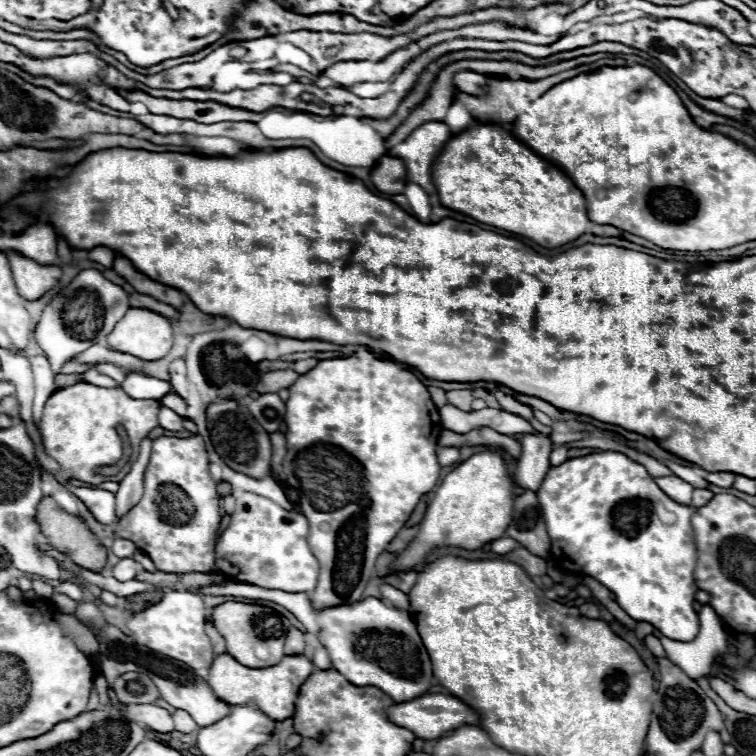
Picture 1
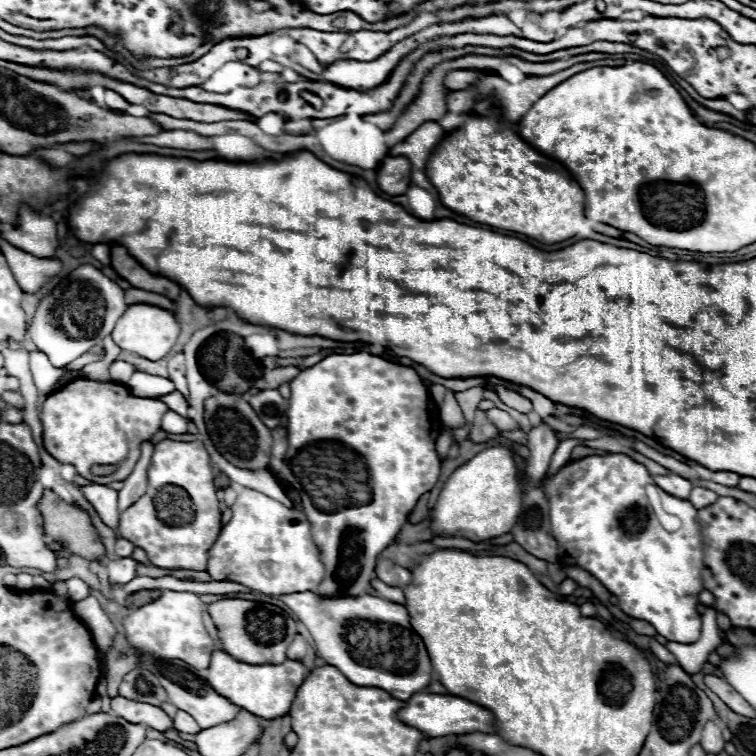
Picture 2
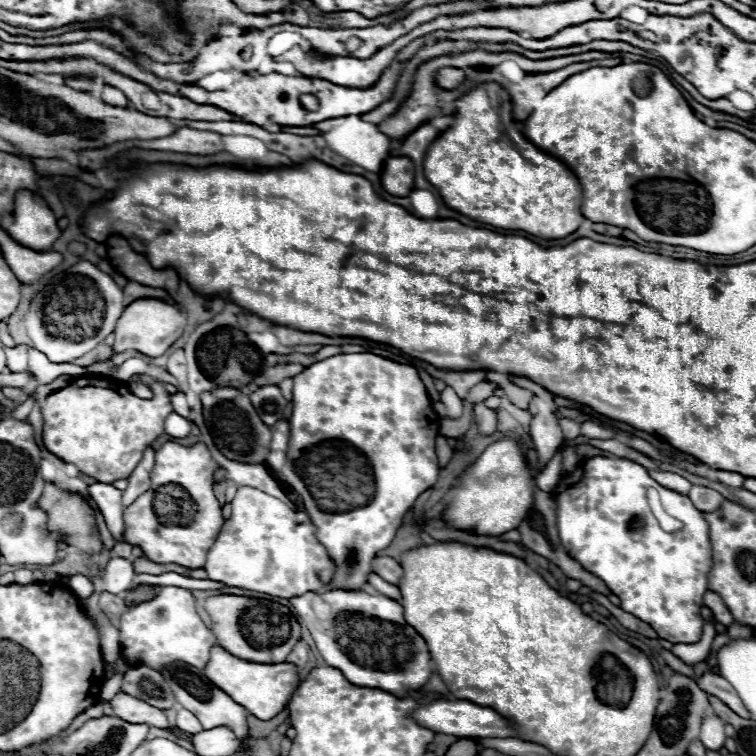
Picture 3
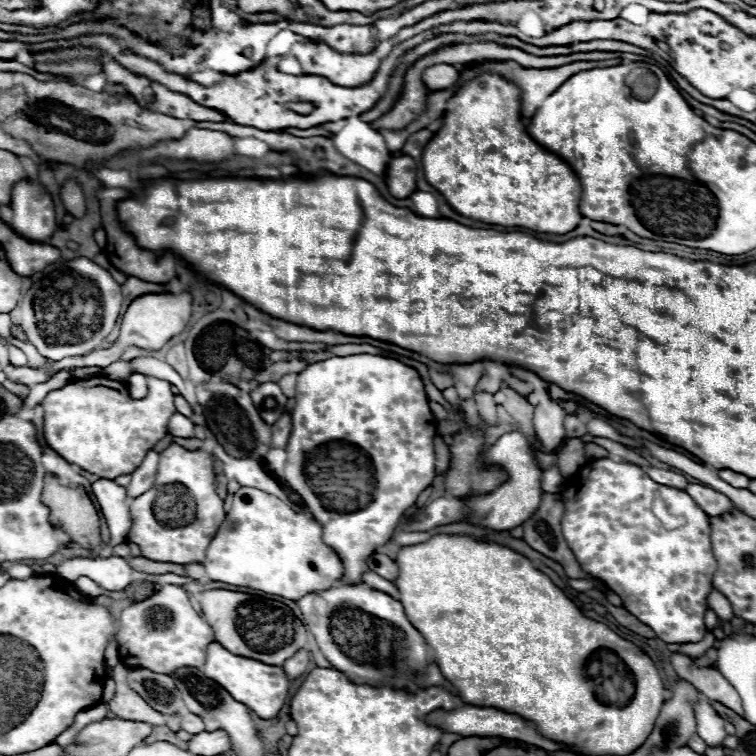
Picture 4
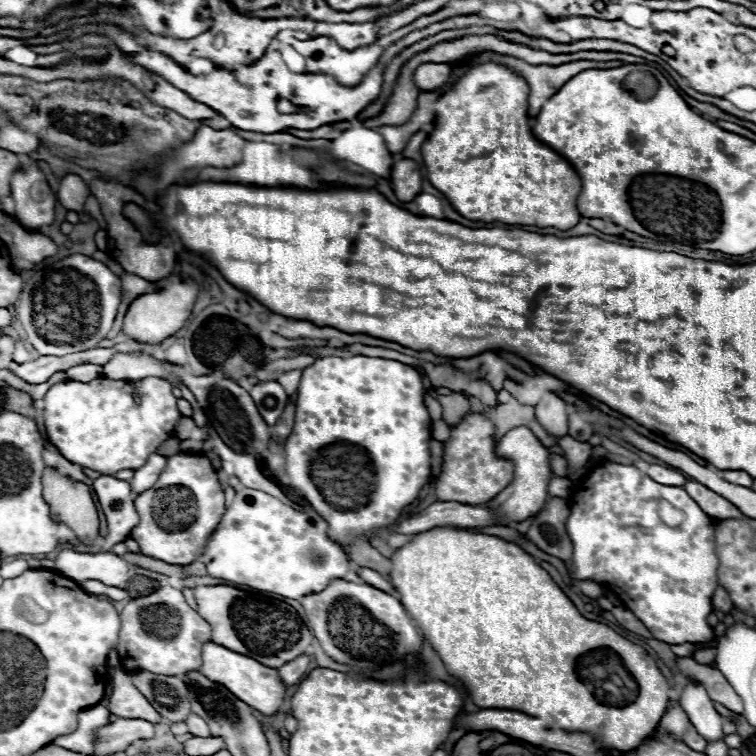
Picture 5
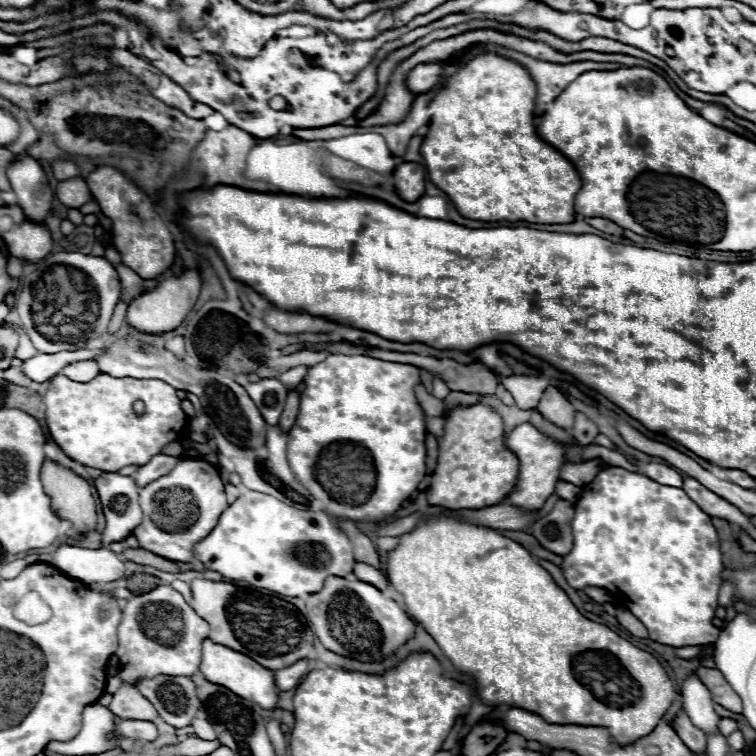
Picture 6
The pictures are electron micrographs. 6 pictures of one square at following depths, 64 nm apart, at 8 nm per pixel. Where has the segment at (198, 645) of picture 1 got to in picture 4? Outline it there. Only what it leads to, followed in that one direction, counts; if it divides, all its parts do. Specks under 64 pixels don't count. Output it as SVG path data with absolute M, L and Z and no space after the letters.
M164 586L154 596L122 610L116 634L120 660L130 668L148 668L160 674L172 674L180 666L202 668L206 648L214 642L212 628L192 608L188 592L182 586Z

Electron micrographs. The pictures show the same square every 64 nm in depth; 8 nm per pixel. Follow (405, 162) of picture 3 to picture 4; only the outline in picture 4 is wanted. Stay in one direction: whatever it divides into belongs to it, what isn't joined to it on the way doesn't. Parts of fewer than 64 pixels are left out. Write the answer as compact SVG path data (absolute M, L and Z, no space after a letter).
M408 156L392 158L386 170L386 184L392 196L408 198L416 192L416 162Z

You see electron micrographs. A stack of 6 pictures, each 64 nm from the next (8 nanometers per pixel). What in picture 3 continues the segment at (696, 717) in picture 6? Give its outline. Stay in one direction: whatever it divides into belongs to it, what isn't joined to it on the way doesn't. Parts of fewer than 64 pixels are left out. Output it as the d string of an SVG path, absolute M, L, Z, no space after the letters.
M706 716L700 730L700 742L706 746L706 750L720 750L724 740L724 722L718 716Z

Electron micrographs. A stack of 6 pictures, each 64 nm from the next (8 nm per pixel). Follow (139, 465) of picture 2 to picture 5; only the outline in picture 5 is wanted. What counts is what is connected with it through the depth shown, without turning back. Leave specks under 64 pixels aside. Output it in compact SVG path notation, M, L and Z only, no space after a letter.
M152 454L144 466L140 466L138 470L134 470L134 478L130 480L132 482L132 492L134 494L140 494L148 488L152 488L160 476L160 472L164 470L166 466L166 458L160 456L160 454Z

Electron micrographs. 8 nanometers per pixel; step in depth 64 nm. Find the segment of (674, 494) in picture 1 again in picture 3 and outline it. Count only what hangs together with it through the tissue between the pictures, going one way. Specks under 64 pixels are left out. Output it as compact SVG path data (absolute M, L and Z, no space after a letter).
M650 472L650 476L652 476L660 486L664 486L664 488L668 488L668 490L674 490L674 492L678 492L678 494L684 494L684 496L688 494L688 490L690 490L690 486L692 486L686 478L674 474L674 472Z

